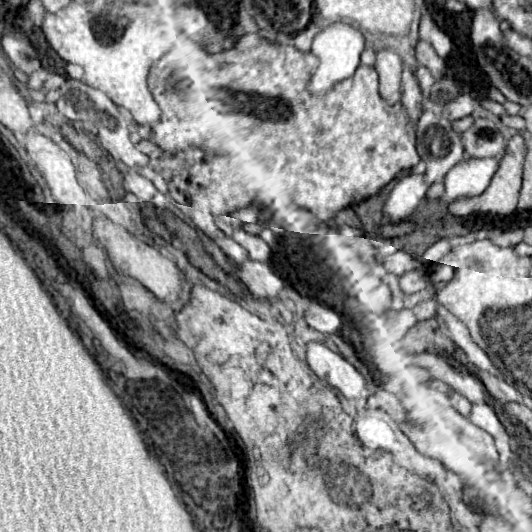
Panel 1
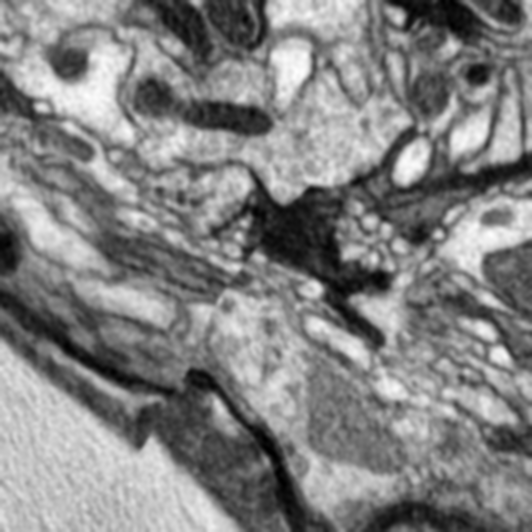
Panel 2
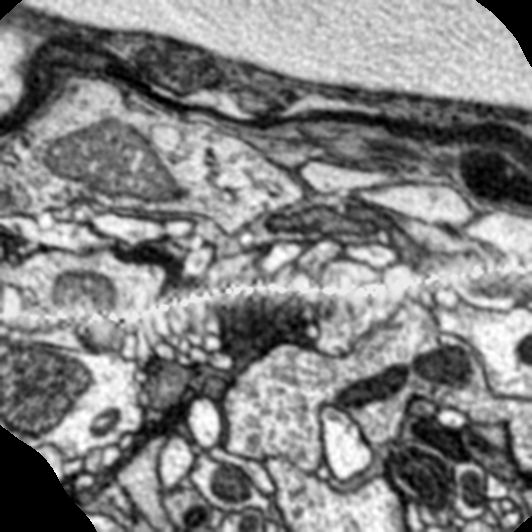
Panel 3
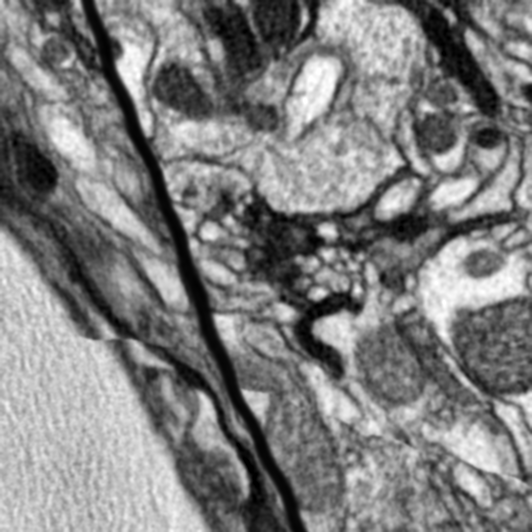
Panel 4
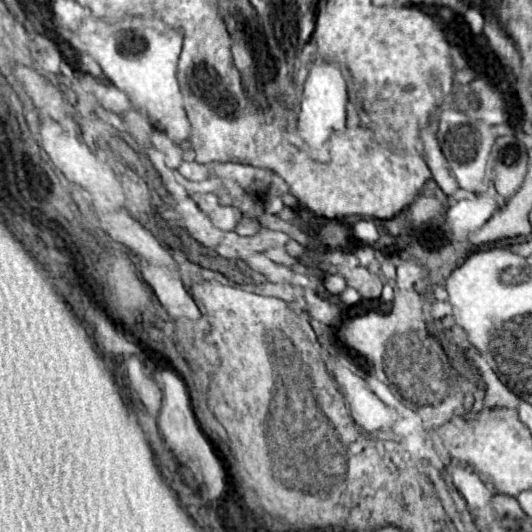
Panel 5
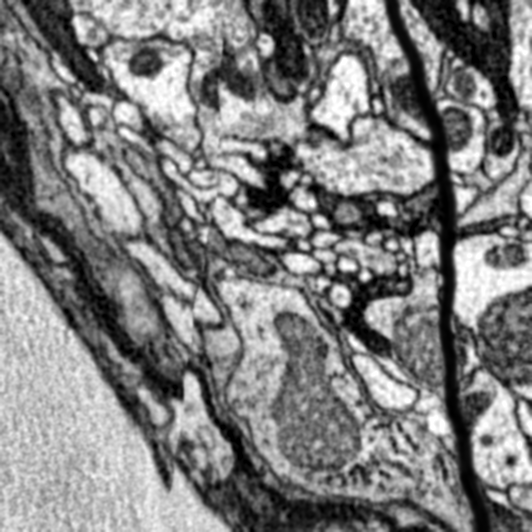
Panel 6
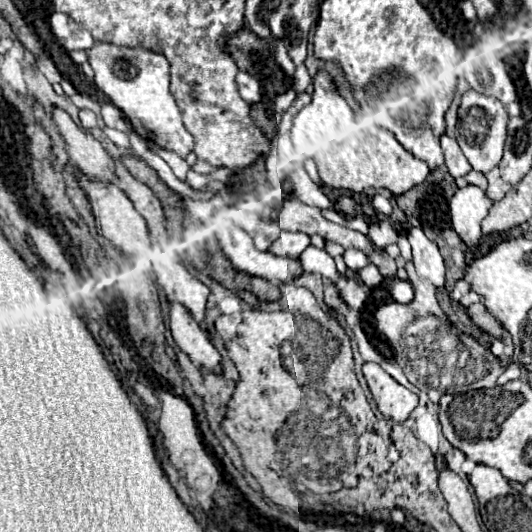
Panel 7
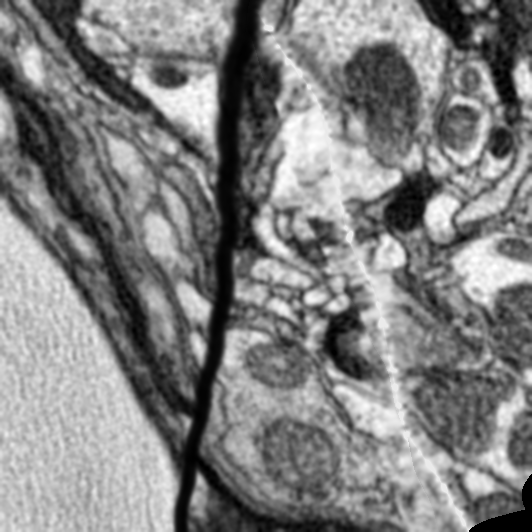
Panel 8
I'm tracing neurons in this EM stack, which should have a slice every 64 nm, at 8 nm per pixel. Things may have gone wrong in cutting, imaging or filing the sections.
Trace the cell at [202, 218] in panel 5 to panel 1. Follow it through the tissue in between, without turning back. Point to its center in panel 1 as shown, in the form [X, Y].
[135, 182]

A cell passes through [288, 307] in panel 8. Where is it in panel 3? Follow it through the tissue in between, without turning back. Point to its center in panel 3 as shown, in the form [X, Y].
[275, 255]

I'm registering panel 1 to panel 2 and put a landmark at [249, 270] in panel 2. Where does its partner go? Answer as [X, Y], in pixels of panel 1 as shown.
[258, 290]

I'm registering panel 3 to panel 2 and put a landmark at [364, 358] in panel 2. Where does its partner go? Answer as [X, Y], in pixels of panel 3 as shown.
[122, 226]

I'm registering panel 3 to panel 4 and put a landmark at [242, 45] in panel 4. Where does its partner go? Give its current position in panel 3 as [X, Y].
[425, 431]

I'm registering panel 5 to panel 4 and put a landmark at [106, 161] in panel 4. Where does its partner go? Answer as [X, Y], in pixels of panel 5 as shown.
[104, 172]

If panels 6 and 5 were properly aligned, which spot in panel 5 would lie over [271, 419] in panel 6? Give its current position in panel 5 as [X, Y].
[262, 438]

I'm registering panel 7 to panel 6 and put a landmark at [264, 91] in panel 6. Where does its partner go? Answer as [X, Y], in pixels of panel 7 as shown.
[248, 122]

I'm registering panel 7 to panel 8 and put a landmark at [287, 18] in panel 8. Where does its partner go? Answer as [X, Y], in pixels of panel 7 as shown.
[310, 42]

